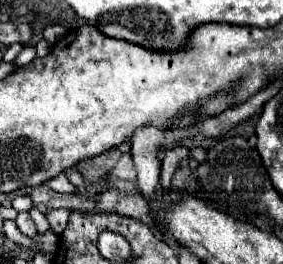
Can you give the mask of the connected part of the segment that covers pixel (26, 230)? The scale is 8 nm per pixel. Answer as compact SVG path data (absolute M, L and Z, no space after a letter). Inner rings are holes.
M19 212L19 216L17 216L17 226L19 226L19 230L21 230L25 236L35 236L35 234L37 234L35 224L33 224L29 212Z

